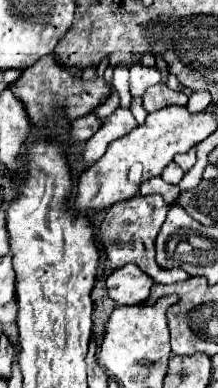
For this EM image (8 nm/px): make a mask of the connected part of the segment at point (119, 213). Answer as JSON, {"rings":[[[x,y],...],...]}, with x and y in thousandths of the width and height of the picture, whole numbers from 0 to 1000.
{"rings":[[[706,497],[706,503],[624,503],[606,513],[523,523],[495,544],[486,559],[459,580],[459,621],[468,621],[468,642],[486,652],[486,662],[505,668],[505,678],[523,688],[569,688],[587,678],[633,683],[661,704],[679,704],[716,729],[817,729],[872,714],[872,704],[844,704],[826,688],[817,693],[734,693],[706,673],[706,616],[725,611],[725,595],[761,564],[771,549],[771,528],[752,523],[743,503]]]}

